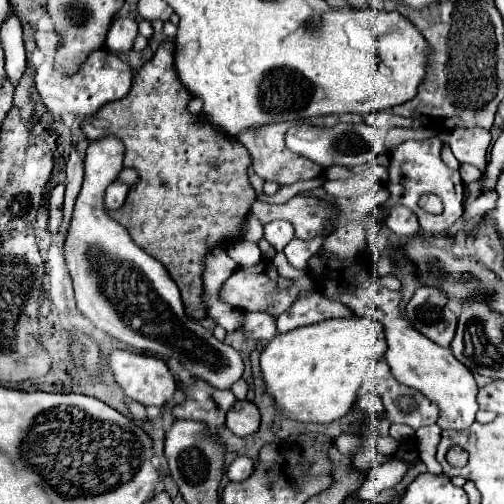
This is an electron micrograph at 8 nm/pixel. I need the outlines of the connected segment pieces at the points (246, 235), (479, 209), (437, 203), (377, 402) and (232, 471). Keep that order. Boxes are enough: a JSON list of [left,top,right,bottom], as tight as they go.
[[242,212,264,243],[466,191,498,217],[418,195,442,213],[356,393,382,415],[226,457,254,481]]

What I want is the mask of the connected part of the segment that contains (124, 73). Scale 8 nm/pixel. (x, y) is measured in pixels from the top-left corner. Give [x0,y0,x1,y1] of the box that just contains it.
[36,31,132,119]

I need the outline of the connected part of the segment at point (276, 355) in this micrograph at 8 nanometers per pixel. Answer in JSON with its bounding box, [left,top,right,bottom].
[260,315,388,423]

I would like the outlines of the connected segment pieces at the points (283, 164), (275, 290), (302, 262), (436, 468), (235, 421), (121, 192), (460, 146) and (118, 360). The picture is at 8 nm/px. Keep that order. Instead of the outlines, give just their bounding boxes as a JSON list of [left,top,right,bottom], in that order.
[[238,121,322,185],[222,261,316,317],[284,237,324,269],[416,425,442,475],[226,401,260,437],[104,181,130,209],[440,129,490,173],[110,351,176,407]]

